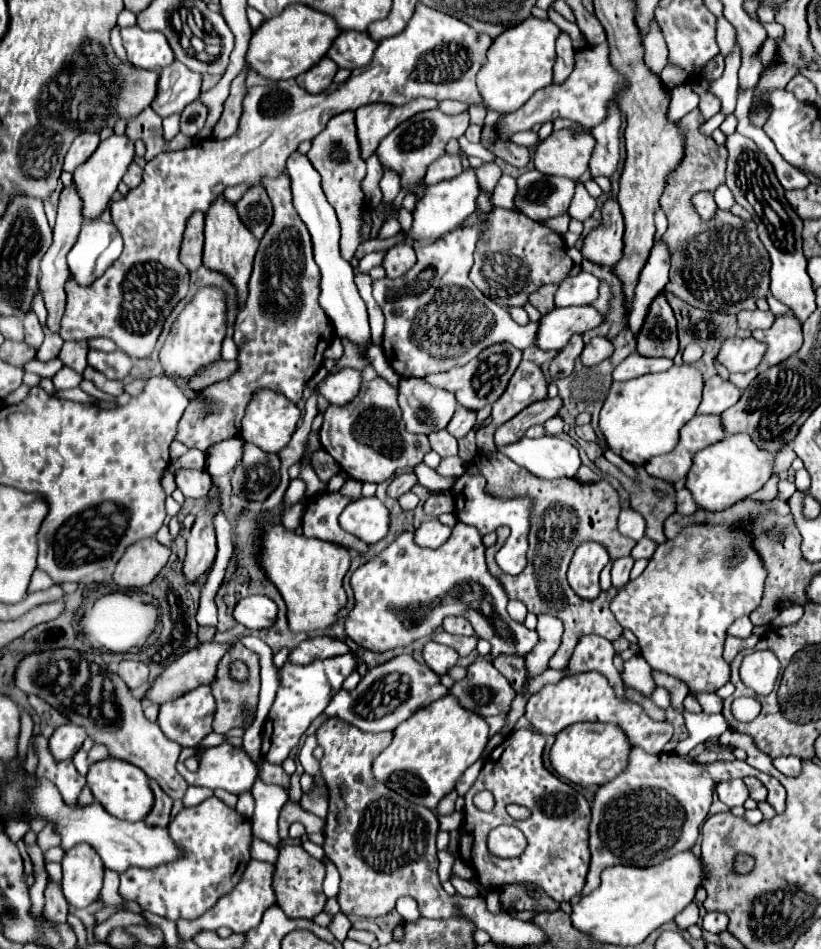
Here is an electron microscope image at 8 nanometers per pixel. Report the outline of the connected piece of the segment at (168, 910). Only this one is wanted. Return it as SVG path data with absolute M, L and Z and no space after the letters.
M212 796L198 806L182 808L168 826L168 832L172 834L172 842L180 842L180 846L188 850L188 858L168 862L168 866L156 866L156 870L132 866L132 870L120 876L120 896L172 922L176 922L176 918L200 918L204 910L210 910L236 882L240 882L248 860L252 860L251 820Z

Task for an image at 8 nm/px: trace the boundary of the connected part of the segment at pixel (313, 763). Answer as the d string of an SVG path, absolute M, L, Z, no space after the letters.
M314 732L314 734L310 734L310 736L306 738L306 742L304 742L304 746L302 746L300 754L298 754L298 760L300 760L302 768L304 768L304 772L312 774L314 780L320 778L320 776L318 776L318 772L320 772L318 760L314 760L314 756L312 756L312 752L314 752L316 746L318 746L318 738L316 738L316 732Z

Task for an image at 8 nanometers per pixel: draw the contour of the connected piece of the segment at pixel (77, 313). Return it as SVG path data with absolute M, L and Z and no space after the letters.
M418 4L404 32L382 40L374 52L372 62L362 70L354 70L344 84L332 84L328 90L320 94L310 94L302 90L294 80L280 80L266 86L248 88L244 96L240 126L234 136L226 140L206 138L190 148L158 154L154 160L150 160L144 166L144 182L138 188L130 190L128 196L112 202L110 214L112 214L112 222L122 232L124 252L106 270L106 274L102 274L100 278L96 278L96 282L92 282L92 286L76 286L76 282L68 278L66 310L64 310L64 318L60 320L62 340L80 342L94 336L106 336L114 340L116 346L130 358L134 360L148 358L156 348L158 336L162 334L164 320L172 314L174 306L188 294L190 288L188 284L190 274L184 268L184 264L178 260L178 250L182 244L186 220L192 216L192 212L196 210L206 212L228 186L236 186L236 184L264 186L264 178L278 178L280 174L284 174L286 158L292 152L296 152L298 144L302 140L312 140L316 134L320 134L326 128L332 116L342 114L346 110L358 110L360 106L372 102L402 106L418 96L426 96L434 100L452 98L464 104L482 102L480 92L476 88L476 72L480 64L486 60L486 50L490 48L490 44L492 38L488 34L480 34L468 24L460 22L458 18L452 18L424 4Z

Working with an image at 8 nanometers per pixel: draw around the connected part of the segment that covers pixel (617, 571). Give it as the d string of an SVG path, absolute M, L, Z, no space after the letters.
M630 556L620 558L620 560L616 560L616 562L612 564L612 586L614 586L614 588L622 588L624 584L628 584L632 564L634 564L634 560L632 560Z

